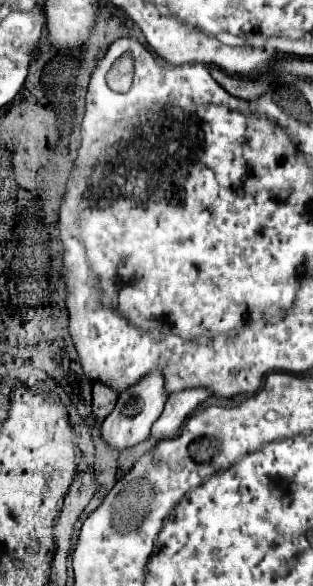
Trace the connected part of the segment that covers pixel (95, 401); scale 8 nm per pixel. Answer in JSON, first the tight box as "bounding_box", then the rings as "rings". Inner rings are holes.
{"bounding_box":[92,382,118,422],"rings":[[[96,382],[94,384],[94,390],[92,390],[92,416],[96,422],[102,422],[116,406],[116,400],[118,400],[118,392],[104,386],[102,382]]]}

